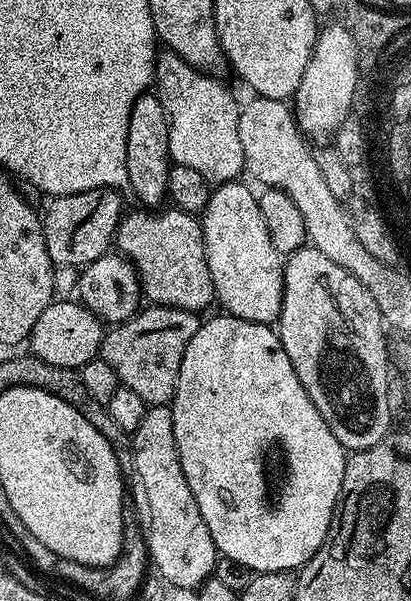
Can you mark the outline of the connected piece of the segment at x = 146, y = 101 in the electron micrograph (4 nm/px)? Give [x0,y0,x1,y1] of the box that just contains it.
[125,93,172,208]

